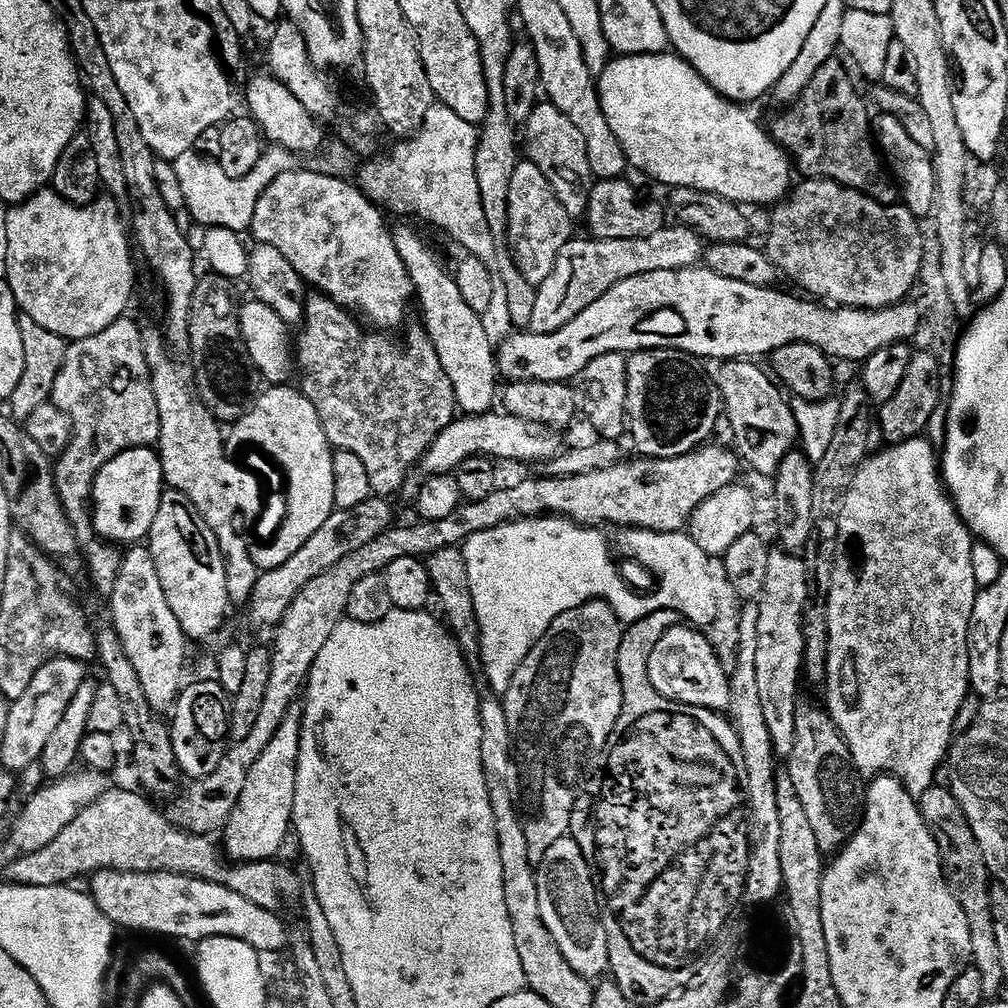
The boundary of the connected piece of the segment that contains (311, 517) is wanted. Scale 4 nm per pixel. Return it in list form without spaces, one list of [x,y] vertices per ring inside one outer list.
[[[272,386],[255,397],[254,403],[248,411],[231,425],[232,433],[230,439],[234,442],[239,440],[256,440],[270,449],[270,454],[276,462],[284,463],[288,468],[288,475],[291,477],[291,483],[286,487],[286,501],[290,506],[287,524],[284,524],[283,530],[280,531],[279,539],[272,547],[255,551],[252,561],[256,564],[257,569],[267,570],[277,568],[290,558],[290,554],[296,554],[298,550],[306,544],[306,538],[310,534],[320,529],[322,522],[330,518],[330,514],[336,508],[334,502],[334,468],[332,466],[332,453],[334,451],[331,444],[328,443],[326,434],[322,430],[322,422],[318,418],[318,410],[314,410],[312,403],[304,397],[303,392],[292,386]]]

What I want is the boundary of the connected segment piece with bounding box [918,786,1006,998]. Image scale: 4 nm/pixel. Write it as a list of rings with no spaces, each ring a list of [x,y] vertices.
[[[933,786],[927,788],[918,797],[920,813],[934,838],[938,842],[940,869],[944,871],[944,884],[958,898],[958,906],[962,906],[962,914],[966,914],[966,922],[970,926],[970,960],[982,974],[982,990],[985,997],[992,998],[1003,984],[1006,977],[1002,974],[1002,962],[998,958],[998,942],[994,938],[994,922],[992,921],[992,905],[994,895],[988,889],[990,873],[982,858],[982,850],[974,838],[974,830],[970,830],[970,822],[951,788]]]

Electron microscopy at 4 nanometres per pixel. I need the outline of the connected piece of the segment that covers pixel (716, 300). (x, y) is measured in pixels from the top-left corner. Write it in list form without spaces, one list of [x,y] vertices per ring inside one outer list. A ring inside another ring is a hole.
[[[703,266],[627,276],[610,290],[606,290],[606,294],[599,296],[593,304],[586,306],[582,314],[578,314],[570,322],[566,322],[566,326],[551,332],[549,336],[531,330],[509,332],[504,340],[495,345],[496,370],[513,385],[530,380],[572,382],[594,358],[611,352],[631,354],[647,348],[677,348],[679,352],[693,358],[725,362],[734,359],[752,360],[764,354],[768,356],[782,346],[792,344],[818,346],[827,353],[829,359],[860,364],[888,345],[913,339],[919,326],[919,314],[912,302],[901,302],[892,304],[890,308],[879,309],[842,308],[796,296],[770,286],[751,286],[750,283],[722,278]]]

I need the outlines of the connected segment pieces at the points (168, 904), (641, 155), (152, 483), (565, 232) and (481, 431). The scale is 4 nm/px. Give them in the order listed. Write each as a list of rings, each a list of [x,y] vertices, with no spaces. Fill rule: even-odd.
[[[104,868],[93,872],[90,876],[92,888],[90,895],[100,913],[117,929],[133,928],[136,932],[153,932],[156,936],[169,936],[172,940],[193,940],[199,942],[206,938],[238,938],[238,942],[246,942],[261,954],[285,951],[284,924],[276,912],[266,910],[262,906],[254,906],[250,898],[242,898],[235,890],[221,884],[198,880],[194,876],[183,876],[173,872],[119,872],[113,868]]]
[[[671,51],[659,52],[653,56],[621,56],[609,59],[608,64],[598,74],[598,91],[600,94],[600,105],[602,114],[606,122],[610,122],[610,130],[614,130],[614,138],[622,142],[622,150],[626,154],[629,165],[633,169],[637,168],[640,172],[645,172],[652,180],[657,180],[660,184],[668,184],[669,189],[673,188],[693,188],[702,190],[706,194],[718,194],[722,198],[732,200],[741,206],[748,204],[768,204],[775,206],[781,200],[787,197],[790,189],[793,187],[792,172],[794,173],[794,164],[787,152],[772,139],[767,131],[760,129],[760,124],[752,120],[748,112],[743,112],[739,103],[727,100],[726,97],[714,91],[709,84],[699,76],[699,74],[687,64],[686,61],[673,54]]]
[[[151,447],[128,448],[106,462],[92,481],[90,524],[101,541],[132,546],[143,541],[152,529],[154,514],[160,505],[160,493],[166,485],[159,455]]]
[[[531,162],[517,163],[514,174],[510,178],[508,194],[508,246],[526,282],[538,286],[548,277],[562,246],[566,246],[568,241],[573,239],[572,224],[574,224],[573,219],[566,214],[564,207],[550,190],[550,184],[546,182],[546,176],[542,174],[542,170],[538,170],[538,166]]]
[[[495,414],[485,415],[461,415],[453,419],[451,424],[447,424],[429,445],[428,451],[422,457],[422,467],[428,474],[452,474],[456,467],[466,458],[471,456],[486,456],[500,460],[541,460],[547,462],[561,451],[562,445],[555,431],[540,427],[539,424],[528,424],[524,420],[519,420],[515,414],[508,416],[494,416]]]

